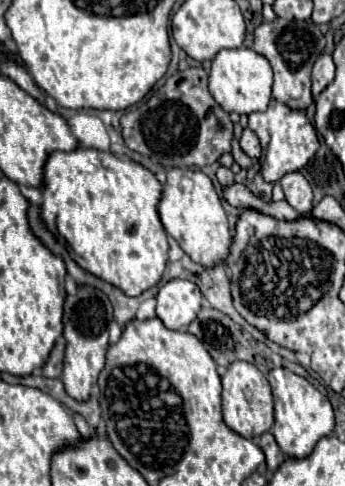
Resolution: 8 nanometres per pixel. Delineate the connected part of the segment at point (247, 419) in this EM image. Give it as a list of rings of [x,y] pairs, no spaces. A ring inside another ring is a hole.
[[[233,361],[227,367],[227,373],[221,377],[223,381],[223,421],[229,429],[243,435],[245,439],[261,437],[265,431],[273,427],[273,395],[267,377],[247,361]]]

